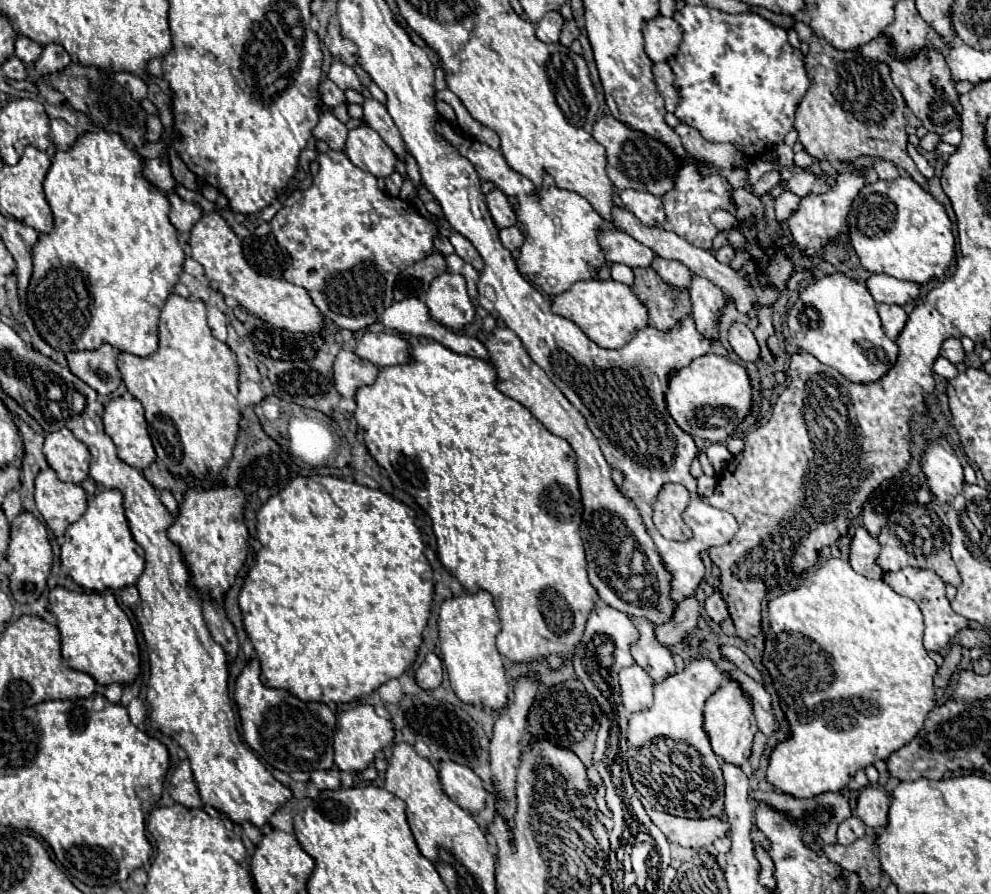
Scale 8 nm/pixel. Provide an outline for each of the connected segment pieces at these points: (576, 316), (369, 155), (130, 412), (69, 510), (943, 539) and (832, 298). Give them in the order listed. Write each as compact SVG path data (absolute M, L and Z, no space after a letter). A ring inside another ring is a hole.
M588 279L578 281L568 289L566 293L554 297L552 311L574 321L594 343L608 349L620 349L624 343L628 343L636 331L648 327L648 307L634 295L630 285L616 283L616 281L600 281L600 279Z
M370 127L350 129L344 153L356 163L356 167L364 167L364 171L376 177L388 177L394 171L396 157L392 149Z
M134 397L112 399L104 407L104 433L118 447L118 457L130 467L144 469L148 467L156 453L146 429L142 403Z
M50 467L38 473L34 499L40 515L56 537L62 537L66 527L80 519L88 505L84 489L76 483L60 481Z
M934 501L928 505L912 503L908 505L908 511L892 513L876 539L880 543L880 555L876 559L876 565L880 565L882 571L888 573L904 567L930 569L936 571L936 575L940 575L944 583L954 587L960 585L960 575L950 557L950 529L944 521L942 509Z
M842 271L814 277L808 287L800 291L798 303L794 303L788 313L788 327L800 349L814 355L820 363L838 369L854 383L880 379L898 357L896 343L882 331L876 301L868 293L866 285Z

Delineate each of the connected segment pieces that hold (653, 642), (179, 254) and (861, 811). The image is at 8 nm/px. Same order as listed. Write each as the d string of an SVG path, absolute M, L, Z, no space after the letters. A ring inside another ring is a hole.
M630 617L634 627L640 631L640 639L636 643L632 643L630 651L634 661L646 669L646 673L658 683L664 677L672 675L674 669L674 659L668 647L664 647L658 639L656 639L656 623L648 623L648 619L644 617Z
M98 131L98 133L86 133L80 139L76 139L74 147L70 151L56 151L54 159L52 159L52 167L44 179L44 193L46 193L46 201L52 207L54 213L54 229L50 233L44 233L38 237L36 247L32 249L32 263L34 263L34 271L32 271L32 279L26 291L26 311L30 315L30 319L34 321L36 331L40 333L40 337L50 345L56 347L56 351L60 353L68 353L68 351L96 351L96 347L102 347L104 343L112 345L118 351L136 355L136 357L148 357L158 349L158 317L160 311L164 307L164 301L168 299L168 295L172 295L174 285L180 279L180 271L182 271L182 263L186 259L184 251L180 249L178 243L178 231L176 227L168 221L168 209L170 203L164 197L162 191L158 191L154 185L150 185L144 175L142 175L142 159L138 153L130 151L120 135L114 133L106 133L106 131ZM64 273L82 273L84 277L84 287L74 287L74 291L68 287Z
M864 787L858 795L856 815L872 829L886 827L886 815L888 815L890 799L880 787Z

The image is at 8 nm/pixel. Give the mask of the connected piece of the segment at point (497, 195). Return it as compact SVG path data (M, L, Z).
M490 191L486 195L486 205L488 205L488 211L496 223L498 229L504 229L504 227L510 227L516 223L516 215L514 215L514 209L510 207L508 203L508 197L500 191Z

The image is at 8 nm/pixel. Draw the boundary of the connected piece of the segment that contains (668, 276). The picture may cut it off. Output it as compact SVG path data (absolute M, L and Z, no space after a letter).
M656 257L652 263L652 269L664 279L664 283L680 289L688 289L690 285L690 269L684 267L680 261L668 261L662 257Z

